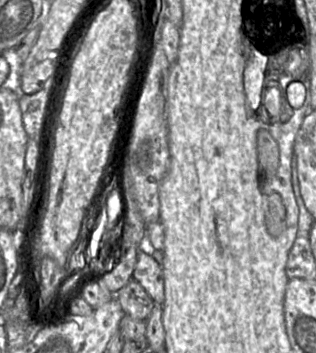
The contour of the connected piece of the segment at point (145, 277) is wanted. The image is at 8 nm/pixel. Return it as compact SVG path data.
M138 251L138 259L133 272L136 280L159 305L164 303L164 275L162 266L144 251Z

